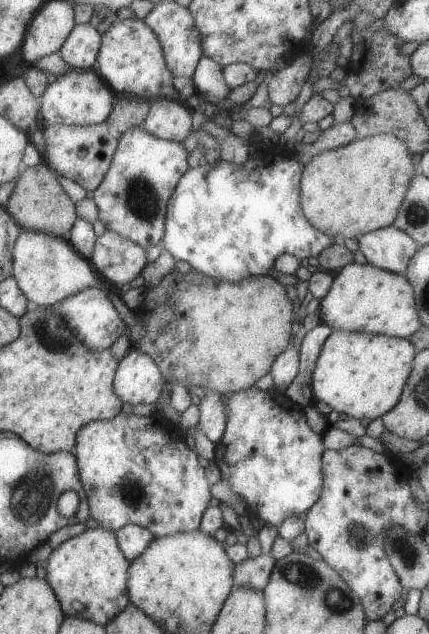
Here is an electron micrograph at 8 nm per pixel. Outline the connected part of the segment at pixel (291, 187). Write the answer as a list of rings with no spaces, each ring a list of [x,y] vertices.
[[[279,142],[266,145],[266,150],[260,151],[260,155],[256,158],[249,158],[242,167],[234,167],[223,160],[219,160],[216,163],[213,163],[213,165],[209,165],[208,163],[197,165],[191,169],[187,169],[182,174],[182,177],[177,181],[171,196],[168,198],[164,220],[164,235],[160,240],[163,248],[169,252],[175,261],[183,260],[183,262],[189,264],[190,268],[194,268],[205,276],[211,276],[220,281],[231,281],[234,283],[246,276],[265,275],[267,270],[269,270],[269,267],[273,266],[275,258],[280,254],[291,254],[291,256],[295,256],[295,258],[299,260],[303,260],[303,258],[307,260],[307,258],[311,258],[311,256],[316,257],[331,243],[337,242],[330,236],[315,230],[315,228],[311,226],[311,223],[307,222],[307,219],[301,212],[299,206],[299,179],[303,170],[303,165],[296,161],[297,158],[293,156],[291,150],[287,150],[287,148]]]

